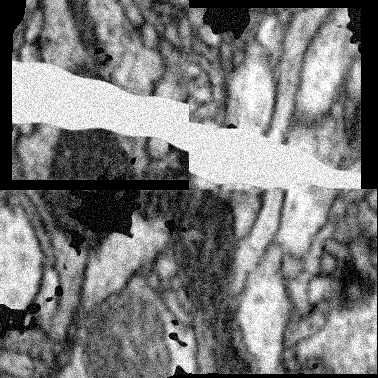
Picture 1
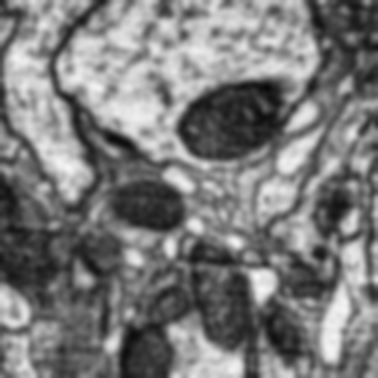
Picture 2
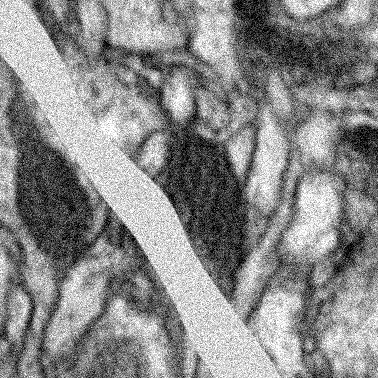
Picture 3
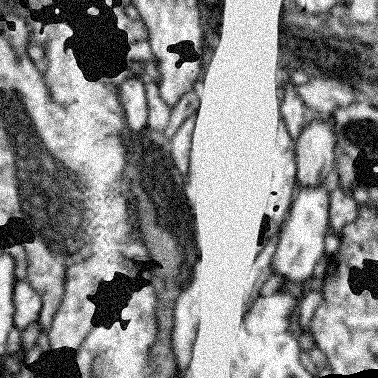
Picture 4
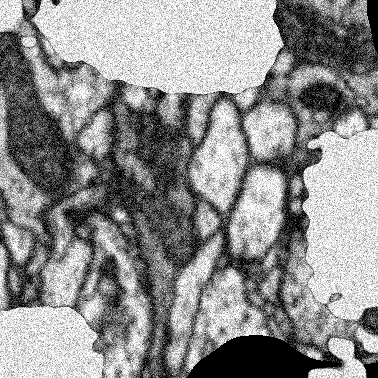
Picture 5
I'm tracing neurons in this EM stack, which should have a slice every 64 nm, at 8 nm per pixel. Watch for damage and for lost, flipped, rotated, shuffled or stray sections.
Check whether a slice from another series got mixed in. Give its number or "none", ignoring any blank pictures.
2

